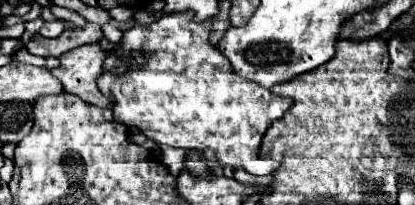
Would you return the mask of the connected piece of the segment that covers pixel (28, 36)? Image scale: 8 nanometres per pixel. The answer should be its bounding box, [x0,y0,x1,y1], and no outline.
[20,18,45,48]

